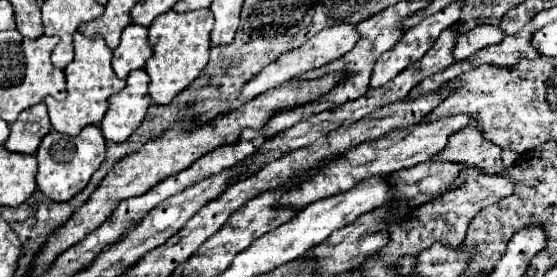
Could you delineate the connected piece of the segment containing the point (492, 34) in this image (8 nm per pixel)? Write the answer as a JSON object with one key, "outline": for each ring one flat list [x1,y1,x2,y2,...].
{"outline":[[479,24,477,28,465,32,461,38,457,38,457,44,455,44,455,50,453,50,455,60,465,60,471,54,475,54,477,50,481,50,485,46,491,46,491,44,497,44,503,38,505,38,505,34,499,26]]}

